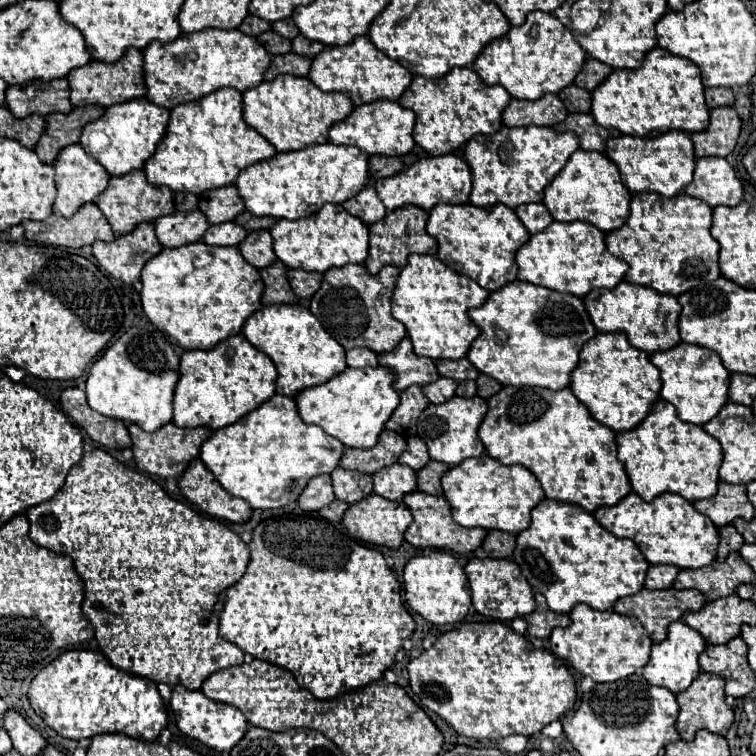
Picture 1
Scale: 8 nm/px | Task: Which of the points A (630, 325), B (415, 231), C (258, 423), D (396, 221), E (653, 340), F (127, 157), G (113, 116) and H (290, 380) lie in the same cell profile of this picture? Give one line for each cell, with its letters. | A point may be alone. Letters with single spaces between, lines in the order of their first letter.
A E
B D
C
F G
H

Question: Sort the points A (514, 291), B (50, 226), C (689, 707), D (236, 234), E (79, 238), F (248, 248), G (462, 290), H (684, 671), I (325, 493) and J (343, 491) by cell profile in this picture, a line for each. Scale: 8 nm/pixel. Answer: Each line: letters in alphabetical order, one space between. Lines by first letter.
A
B E
C
D
F
G
H
I
J

